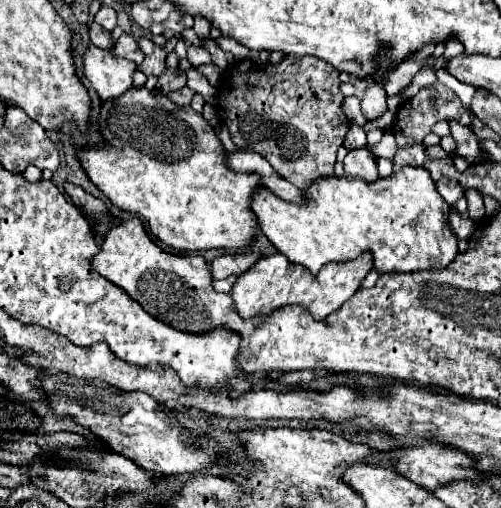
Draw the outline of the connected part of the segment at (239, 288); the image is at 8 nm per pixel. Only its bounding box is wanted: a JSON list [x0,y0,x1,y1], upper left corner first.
[232,251,372,321]

